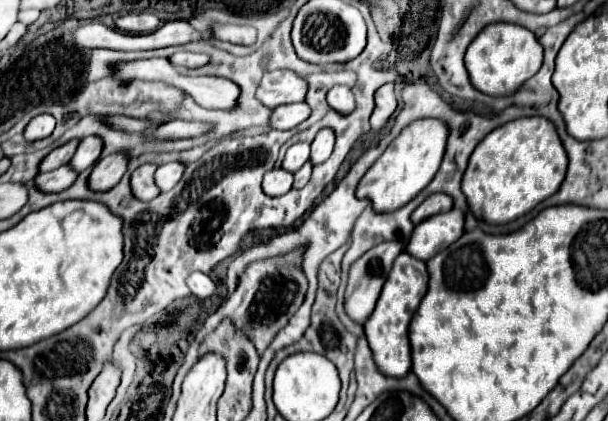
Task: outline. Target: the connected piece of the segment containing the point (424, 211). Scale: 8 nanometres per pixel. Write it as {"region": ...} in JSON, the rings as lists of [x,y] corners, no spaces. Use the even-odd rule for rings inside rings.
{"region":[[[435,193],[435,195],[429,195],[411,215],[411,221],[417,225],[421,221],[425,221],[427,217],[431,215],[437,215],[437,213],[445,213],[453,209],[453,199],[447,195],[447,193]]]}

